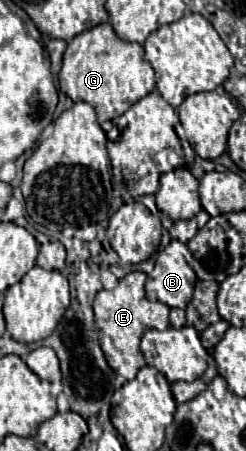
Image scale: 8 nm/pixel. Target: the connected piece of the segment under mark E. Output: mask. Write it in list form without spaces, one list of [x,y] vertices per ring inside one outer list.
[[[141,271],[125,275],[119,285],[111,291],[99,291],[93,303],[95,309],[95,325],[99,329],[99,345],[105,353],[109,367],[121,377],[135,379],[137,371],[145,367],[145,357],[139,349],[141,335],[147,329],[167,329],[169,327],[169,307],[163,303],[151,303],[145,297],[145,279],[147,275]]]

